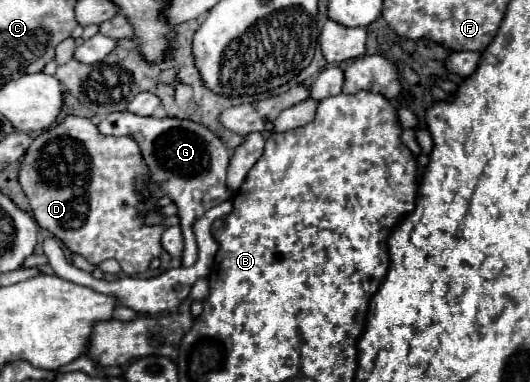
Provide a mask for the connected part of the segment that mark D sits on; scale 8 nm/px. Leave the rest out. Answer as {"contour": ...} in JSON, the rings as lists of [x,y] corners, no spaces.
{"contour":[[[65,116],[63,122],[39,134],[23,156],[19,168],[19,184],[41,228],[49,230],[71,252],[85,256],[87,262],[95,266],[107,258],[115,258],[121,264],[121,270],[129,276],[145,272],[149,262],[159,258],[163,252],[161,234],[165,226],[145,226],[145,218],[137,212],[137,188],[143,188],[147,176],[147,164],[143,162],[139,146],[133,138],[103,136],[91,120],[81,116]]]}

